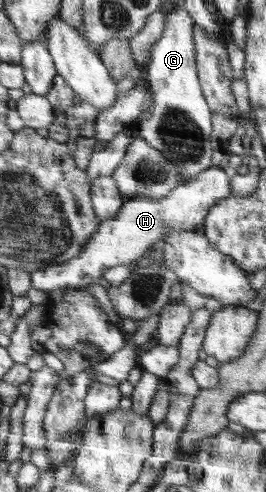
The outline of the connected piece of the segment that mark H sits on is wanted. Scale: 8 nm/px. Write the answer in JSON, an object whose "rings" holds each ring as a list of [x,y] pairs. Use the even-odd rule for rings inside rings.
{"rings":[[[213,165],[200,173],[196,179],[174,188],[164,199],[133,197],[128,203],[124,203],[123,209],[114,218],[100,225],[78,257],[32,272],[32,287],[50,292],[62,288],[84,288],[100,281],[109,267],[139,260],[154,243],[164,239],[171,231],[190,231],[197,225],[202,225],[208,210],[220,200],[228,199],[232,195],[230,185],[229,170]]]}

